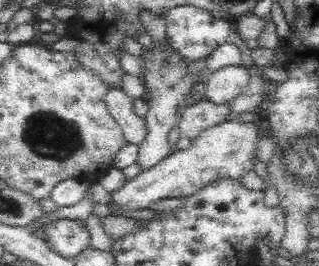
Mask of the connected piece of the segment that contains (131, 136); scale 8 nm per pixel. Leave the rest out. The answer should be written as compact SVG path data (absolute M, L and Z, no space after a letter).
M111 88L104 95L104 100L113 119L124 133L125 143L140 146L145 139L147 126L144 116L135 113L134 99L122 89Z

